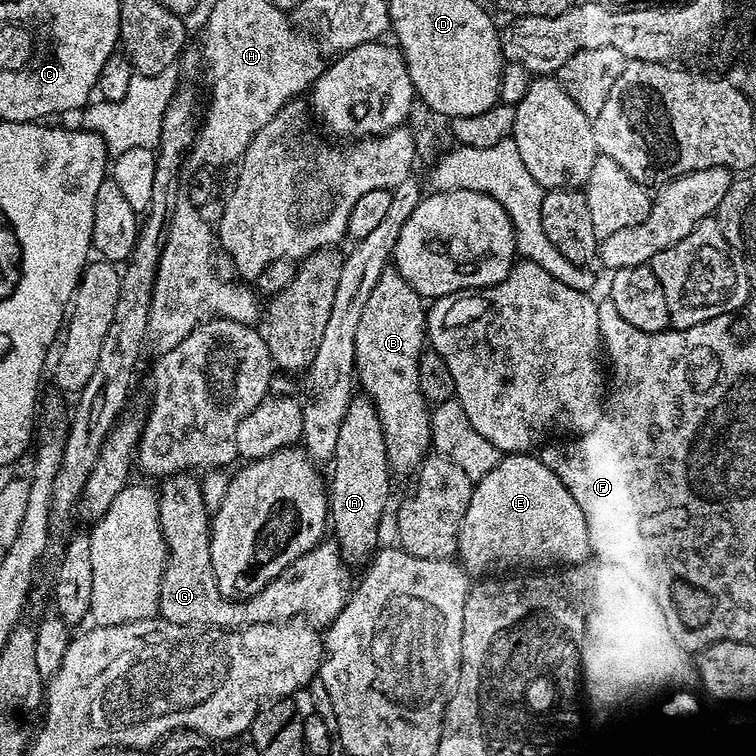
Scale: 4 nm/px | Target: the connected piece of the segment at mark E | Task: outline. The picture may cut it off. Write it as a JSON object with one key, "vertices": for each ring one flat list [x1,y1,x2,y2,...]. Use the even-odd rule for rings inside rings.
{"vertices":[[532,454,505,455,496,468,475,481,454,543,455,555,469,574,492,574,495,568,532,570,537,566,567,566,583,559,589,550,586,522,582,510,578,510,578,502,570,498,570,490]]}

